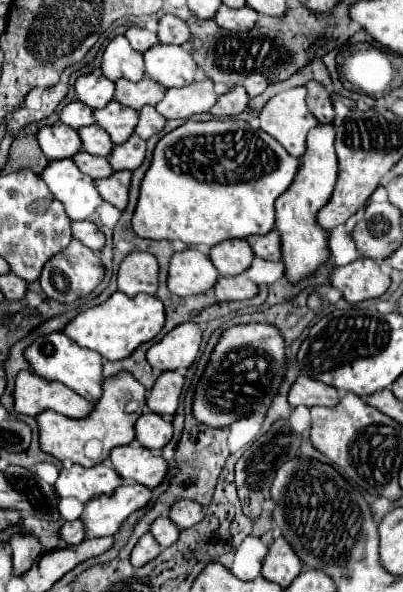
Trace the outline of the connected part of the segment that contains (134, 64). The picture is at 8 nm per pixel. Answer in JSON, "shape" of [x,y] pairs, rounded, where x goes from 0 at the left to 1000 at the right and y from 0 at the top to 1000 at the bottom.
{"shape":[[[305,59],[285,63],[266,76],[256,90],[251,117],[256,117],[256,127],[275,137],[290,137],[300,130],[320,137],[350,137],[360,130],[355,93],[335,86]]]}

